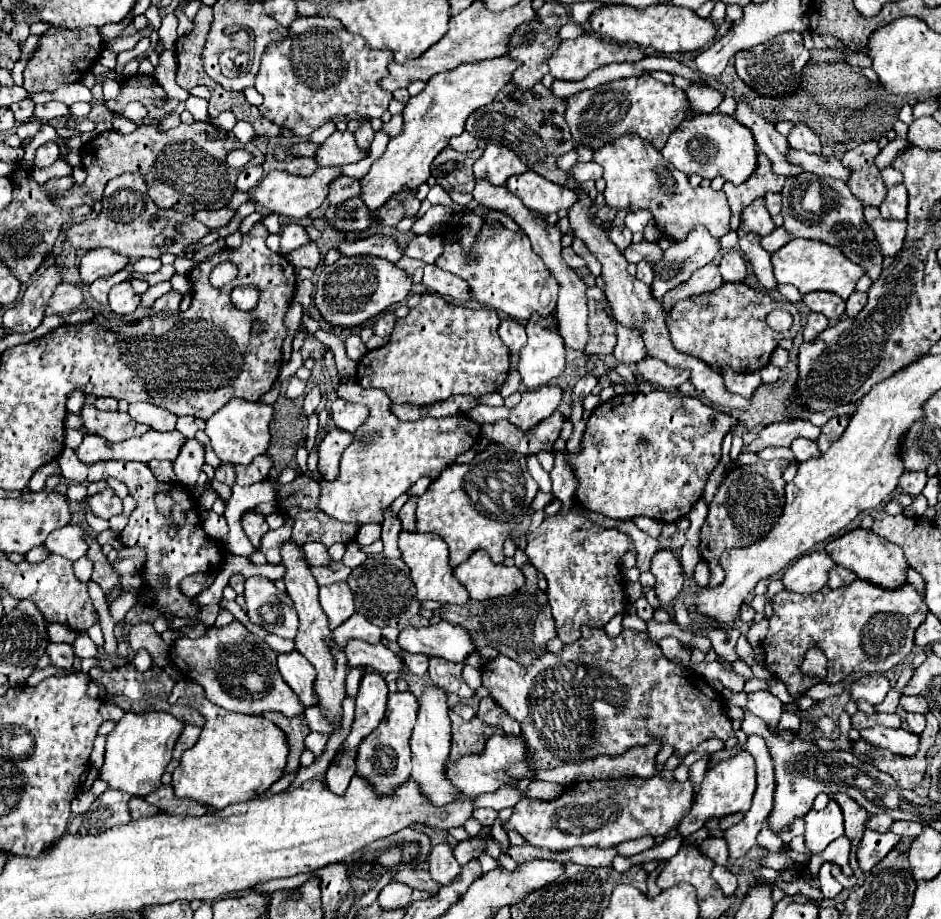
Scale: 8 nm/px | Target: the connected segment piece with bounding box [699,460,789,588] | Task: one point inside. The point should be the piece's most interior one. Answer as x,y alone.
748,504

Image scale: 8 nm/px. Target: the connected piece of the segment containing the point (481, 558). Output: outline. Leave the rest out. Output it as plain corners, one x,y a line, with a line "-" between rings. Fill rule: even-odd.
483,550
473,552
463,564
453,568
453,574
473,600
507,596
525,584
525,576
517,566
495,564

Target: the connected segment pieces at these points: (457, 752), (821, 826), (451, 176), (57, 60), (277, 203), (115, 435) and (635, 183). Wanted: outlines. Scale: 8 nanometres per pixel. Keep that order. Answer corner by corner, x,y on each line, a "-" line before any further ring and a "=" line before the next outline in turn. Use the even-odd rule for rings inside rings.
449,710
449,718
451,718
451,732
453,732
451,756
449,756
451,762
457,762
463,756
473,756
483,752
487,740
493,734
501,734
499,728
487,728
477,718
463,720
453,710
=
829,800
825,810
811,810
805,816
805,846
811,854
821,854
839,836
843,836
843,814
835,800
=
449,146
441,150
431,168
437,184
441,184
445,190
471,192
475,188
475,182
471,182
471,166
481,154
483,146
473,152
455,152
=
51,26
37,44
37,50
33,58
27,62
25,72
23,72
23,88
27,92
41,92
49,90
55,92
61,84
71,84
71,82
81,82
81,78
93,68
103,44
99,32
89,32
89,30
99,30
99,28
85,28
85,32
71,32
63,28
=
319,166
311,176
293,176
283,170
271,170
253,190
253,202
261,208
267,210
269,214
279,214
279,216
289,216
289,218
303,218
311,210
319,208
329,192
329,182
333,182
337,176
341,176
337,166
=
83,404
79,414
87,434
97,434
109,442
121,442
133,436
141,436
147,426
131,420
127,412
101,412
91,404
=
631,134
615,140
615,144
605,144
595,152
593,160
601,164
605,170
603,178
607,180
605,188
607,206
615,210
625,210
627,214
649,210
661,236
675,242
683,242
695,226
705,226
711,232
711,236
717,239
729,232
731,212
725,192
723,190
715,192
713,188
703,186
693,188
683,172
679,172
671,162
667,162
661,156
661,152
657,152
649,142
641,140
639,136
-
661,168
665,168
665,188
661,186
659,178

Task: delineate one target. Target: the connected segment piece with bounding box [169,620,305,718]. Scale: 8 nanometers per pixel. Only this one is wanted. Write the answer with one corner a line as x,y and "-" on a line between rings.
239,620
231,622
225,628
209,628
205,636
197,640
181,638
171,646
171,662
177,670
201,684
207,698
231,712
261,716
267,710
281,712
287,718
297,718
303,714
305,706
299,702
299,696
287,688
285,680
277,670
277,652
273,652
259,636
251,634

